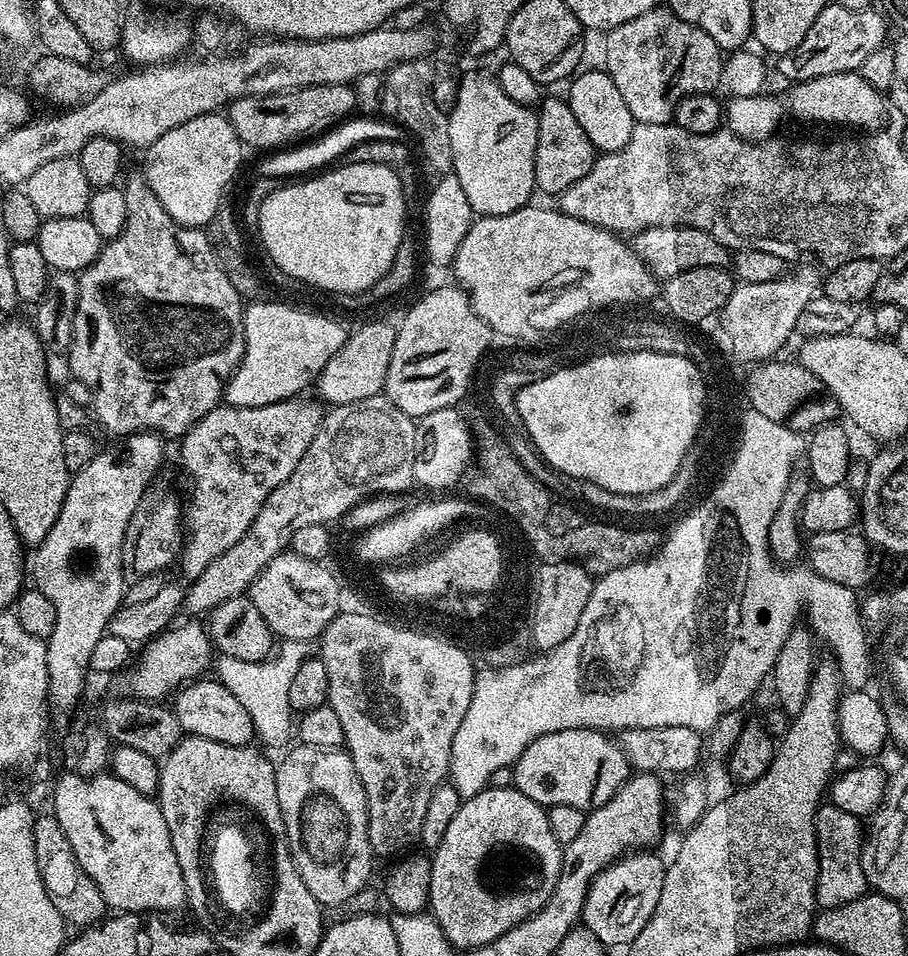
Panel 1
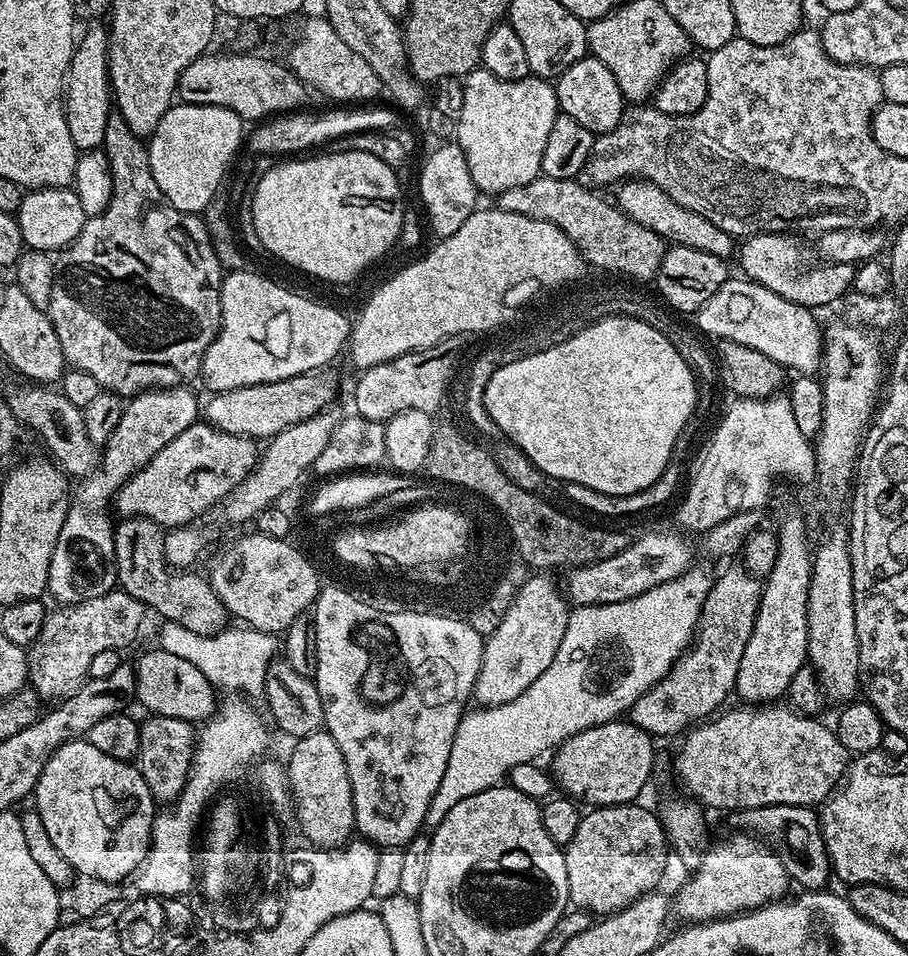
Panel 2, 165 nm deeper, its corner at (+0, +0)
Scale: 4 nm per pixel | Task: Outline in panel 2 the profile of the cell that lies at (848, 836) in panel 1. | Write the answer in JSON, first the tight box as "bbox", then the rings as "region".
{"bbox":[731,804,833,890],"region":[[[775,804],[761,808],[746,808],[731,813],[733,829],[751,834],[764,841],[778,859],[783,862],[789,877],[804,890],[820,890],[833,875],[832,863],[826,850],[824,835],[820,829],[819,815],[811,807],[802,804]]]}

